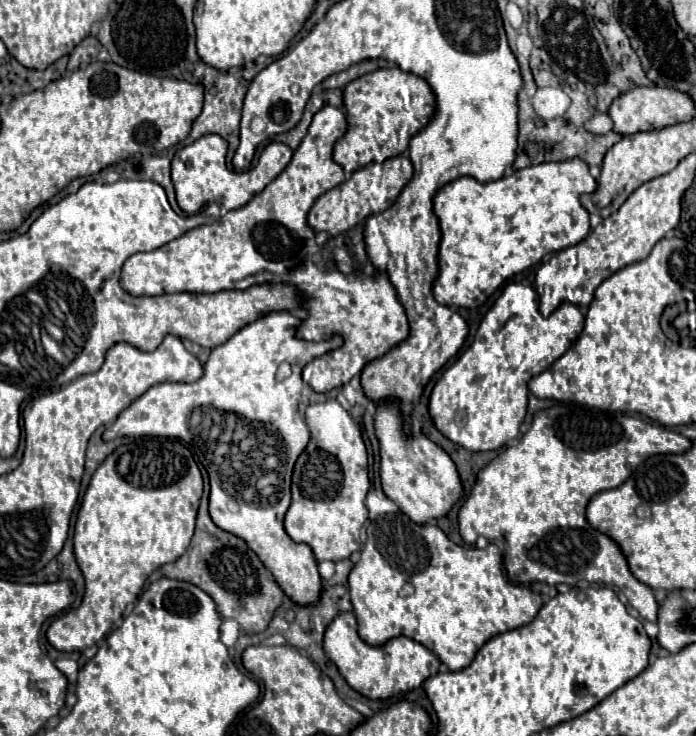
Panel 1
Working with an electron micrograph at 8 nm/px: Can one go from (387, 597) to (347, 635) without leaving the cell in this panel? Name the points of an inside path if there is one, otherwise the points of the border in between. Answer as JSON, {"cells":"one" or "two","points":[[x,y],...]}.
{"cells":"two","points":[[353,611],[357,619],[358,633],[370,645],[383,645],[394,637],[405,636]]}

